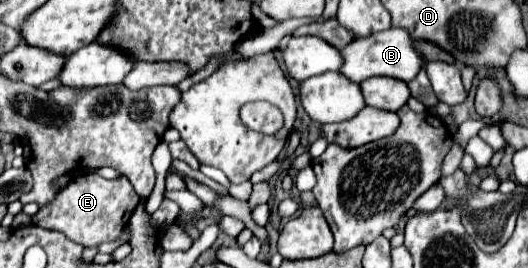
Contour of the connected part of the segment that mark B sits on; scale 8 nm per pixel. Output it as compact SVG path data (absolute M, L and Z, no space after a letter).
M389 28L381 34L373 34L373 38L357 38L345 48L341 48L341 74L345 74L351 82L363 82L373 76L387 76L397 78L403 82L411 82L417 72L423 68L421 56L413 50L413 40L409 38L407 30L401 28Z

